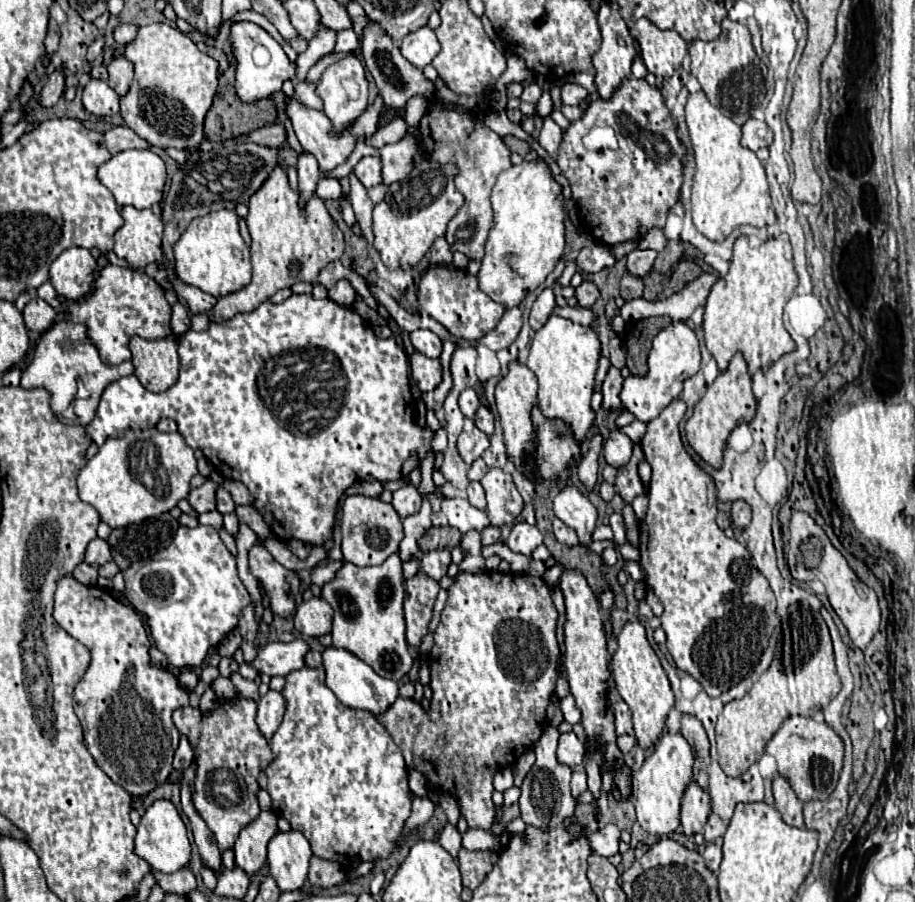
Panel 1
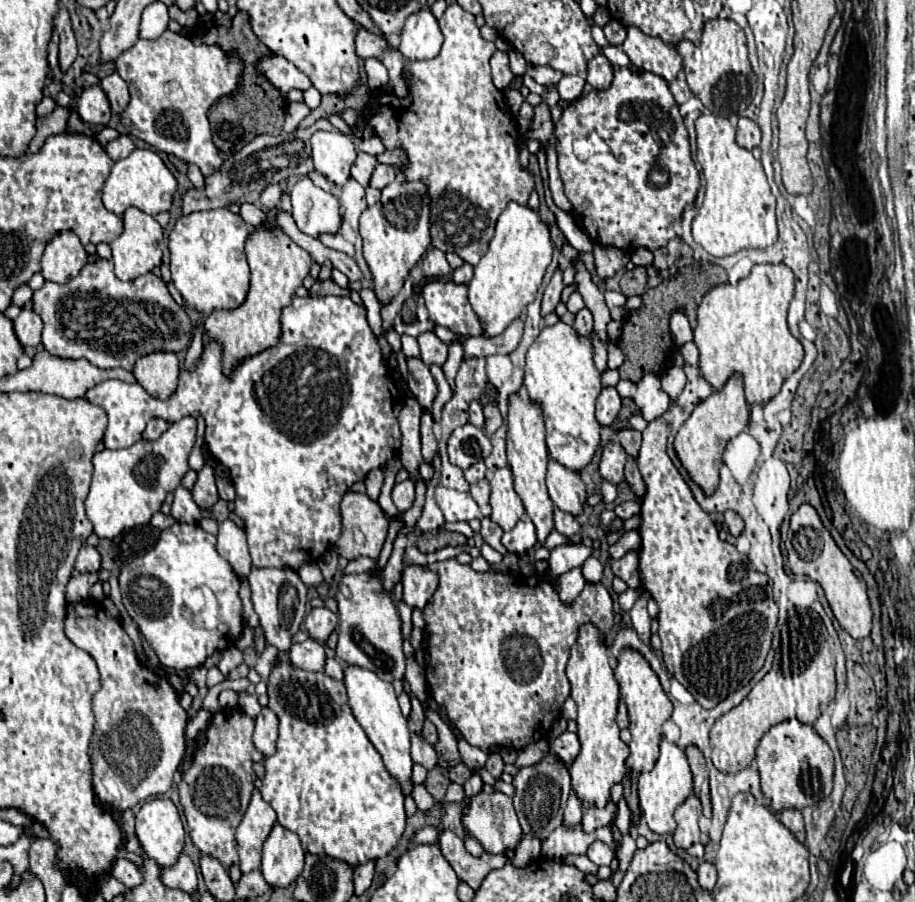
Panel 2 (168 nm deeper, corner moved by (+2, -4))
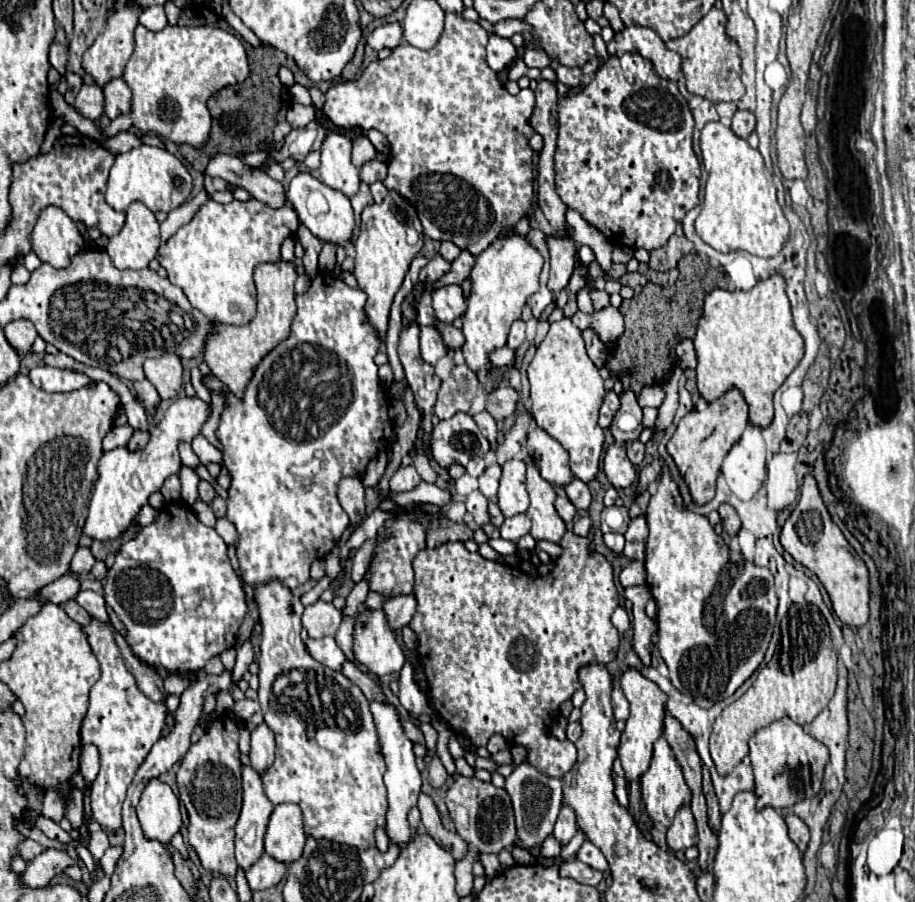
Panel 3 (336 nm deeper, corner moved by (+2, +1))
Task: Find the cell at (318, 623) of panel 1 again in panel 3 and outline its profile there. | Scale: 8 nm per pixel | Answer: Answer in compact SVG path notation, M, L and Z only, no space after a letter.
M324 600L306 606L302 614L302 626L308 630L310 638L334 636L340 626L340 620L342 620L342 612L336 610L334 604L328 604Z

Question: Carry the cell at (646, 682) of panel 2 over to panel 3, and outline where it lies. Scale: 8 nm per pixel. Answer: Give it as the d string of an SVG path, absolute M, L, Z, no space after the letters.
M626 670L620 678L620 686L624 696L630 702L630 718L626 720L626 728L622 732L620 738L620 746L618 746L618 758L622 762L624 768L624 776L628 782L638 780L650 766L652 760L652 744L662 736L664 730L664 702L666 702L666 694L648 678L644 678L640 672L636 670Z

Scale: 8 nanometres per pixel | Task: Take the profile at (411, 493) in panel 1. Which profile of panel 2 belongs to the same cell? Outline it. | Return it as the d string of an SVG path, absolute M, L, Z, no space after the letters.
M406 479L406 481L398 483L398 485L394 485L392 501L394 501L394 505L398 507L400 513L408 511L412 507L412 503L414 503L414 483L410 479Z

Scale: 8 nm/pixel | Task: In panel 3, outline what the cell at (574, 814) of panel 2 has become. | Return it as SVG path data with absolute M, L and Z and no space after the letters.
M564 804L560 814L558 814L558 822L554 826L554 838L564 846L564 844L568 844L572 840L576 830L578 830L576 828L576 814L574 814L574 810L570 806Z

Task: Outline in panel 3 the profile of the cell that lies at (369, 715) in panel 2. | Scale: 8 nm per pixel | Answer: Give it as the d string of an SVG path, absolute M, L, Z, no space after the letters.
M370 702L370 710L374 714L374 724L378 728L378 738L382 744L382 754L386 760L386 774L384 774L384 784L388 788L388 814L386 814L386 834L388 838L402 850L408 846L410 838L412 838L412 830L408 826L408 810L412 806L416 806L418 802L418 794L420 794L420 786L422 786L422 776L420 770L416 768L416 756L412 750L412 742L406 738L406 734L402 732L402 724L400 718L396 714L396 708L392 704L382 704L382 702Z

